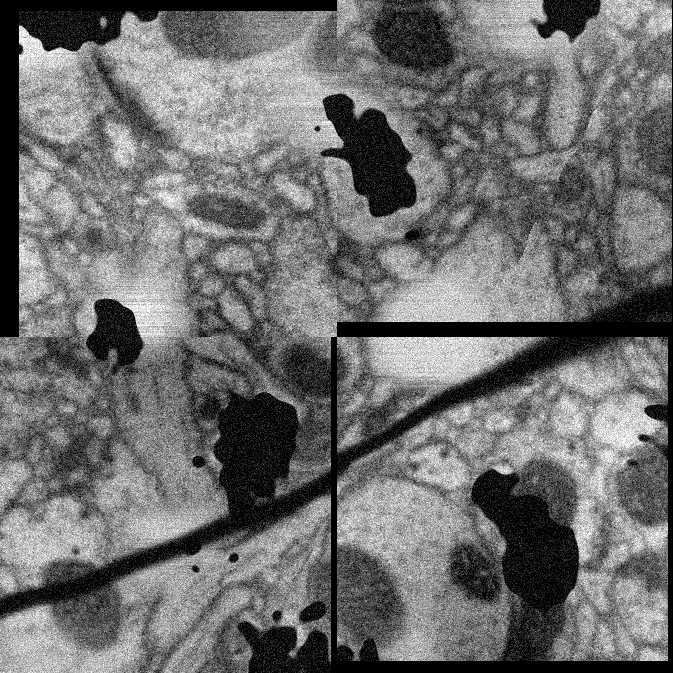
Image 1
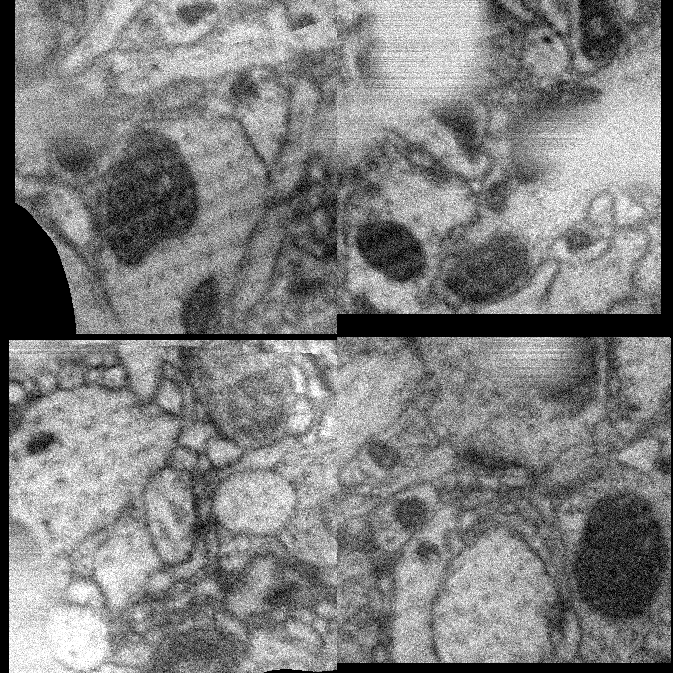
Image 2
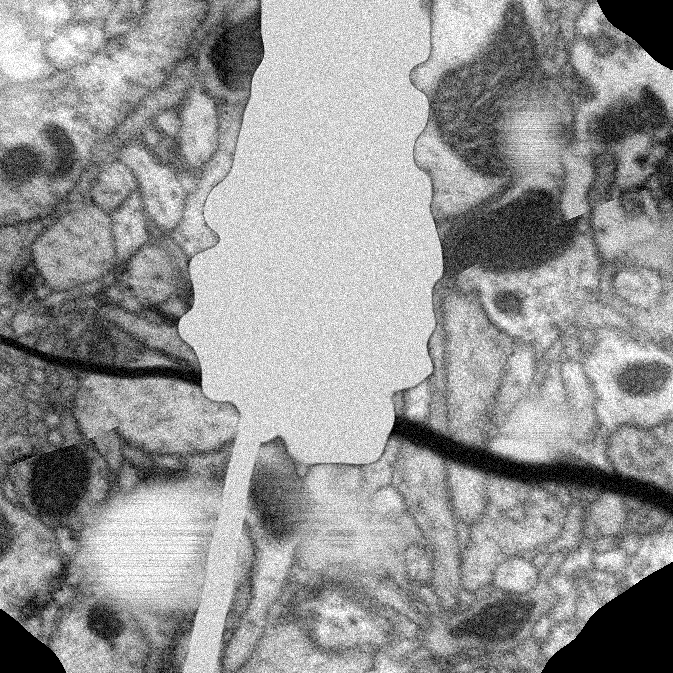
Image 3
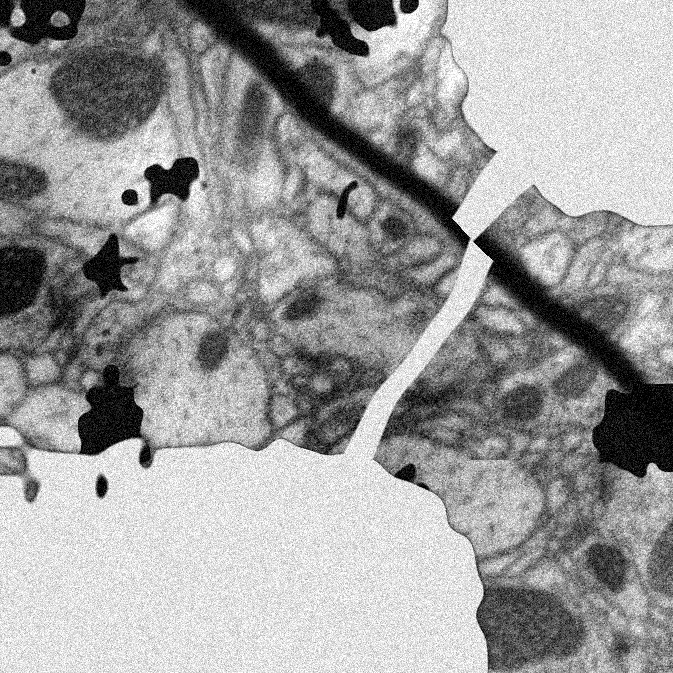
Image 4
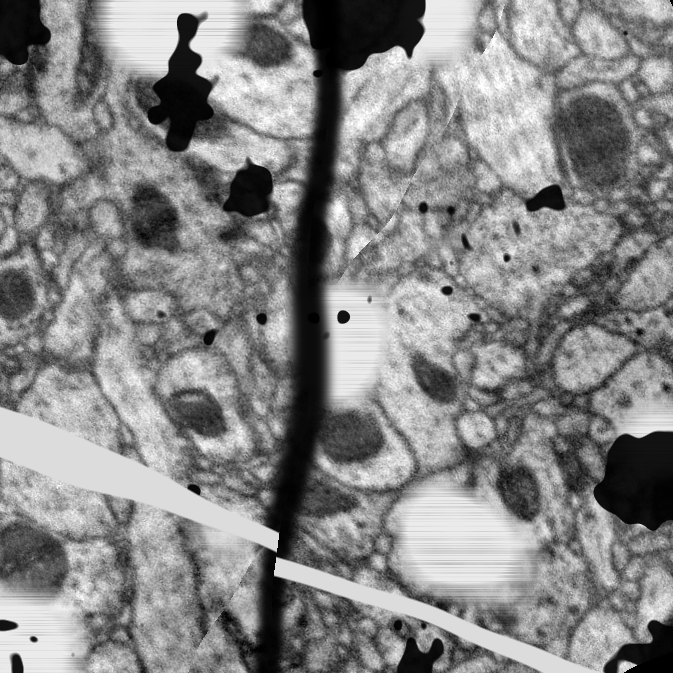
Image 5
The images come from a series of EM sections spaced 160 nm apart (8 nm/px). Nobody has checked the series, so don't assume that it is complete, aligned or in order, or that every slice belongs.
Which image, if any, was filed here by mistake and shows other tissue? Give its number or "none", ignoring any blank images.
5

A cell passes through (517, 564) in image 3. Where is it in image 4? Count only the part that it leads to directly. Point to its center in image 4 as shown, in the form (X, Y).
(545, 257)

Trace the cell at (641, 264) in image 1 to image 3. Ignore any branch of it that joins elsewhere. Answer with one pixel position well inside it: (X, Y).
(81, 244)

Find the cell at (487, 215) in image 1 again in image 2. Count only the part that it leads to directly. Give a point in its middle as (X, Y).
(78, 460)

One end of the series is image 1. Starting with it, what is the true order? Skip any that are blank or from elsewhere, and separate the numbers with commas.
1, 4, 2, 3

